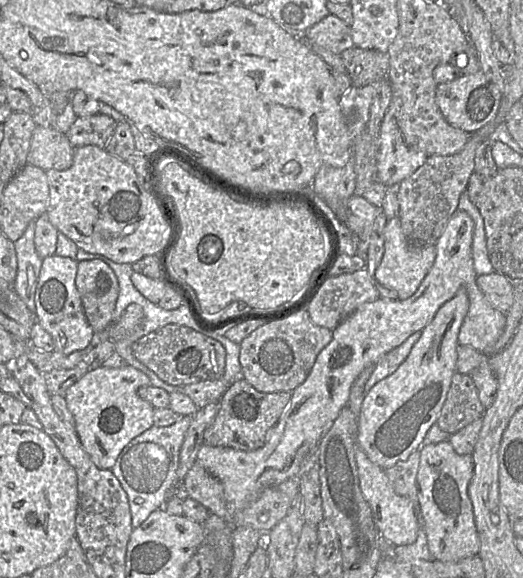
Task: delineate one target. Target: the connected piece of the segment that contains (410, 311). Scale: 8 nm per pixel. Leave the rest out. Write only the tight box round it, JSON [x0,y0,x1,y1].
[196,211,506,518]

